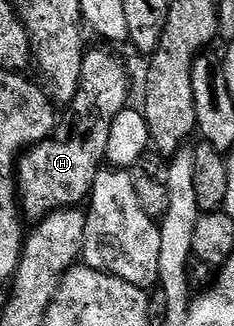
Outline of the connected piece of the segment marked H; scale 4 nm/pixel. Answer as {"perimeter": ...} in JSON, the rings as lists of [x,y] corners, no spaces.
{"perimeter":[[[90,48],[81,64],[81,82],[77,85],[77,93],[71,104],[64,110],[58,120],[57,127],[46,141],[32,146],[21,154],[17,163],[17,192],[24,220],[29,223],[42,221],[48,213],[57,209],[77,207],[89,196],[93,180],[98,169],[105,161],[107,135],[111,129],[113,117],[119,115],[127,107],[129,97],[129,77],[121,70],[121,61],[117,57],[104,57],[99,50]]]}

